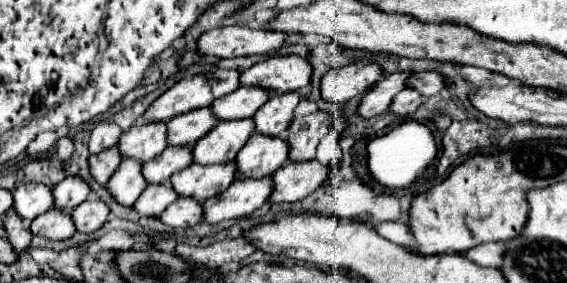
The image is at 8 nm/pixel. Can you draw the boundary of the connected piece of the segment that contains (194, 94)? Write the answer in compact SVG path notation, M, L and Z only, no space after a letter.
M218 71L218 79L208 79L206 75L194 75L192 79L178 81L172 89L160 95L148 111L142 115L146 123L170 121L176 115L208 107L214 99L232 93L240 87L238 71Z

